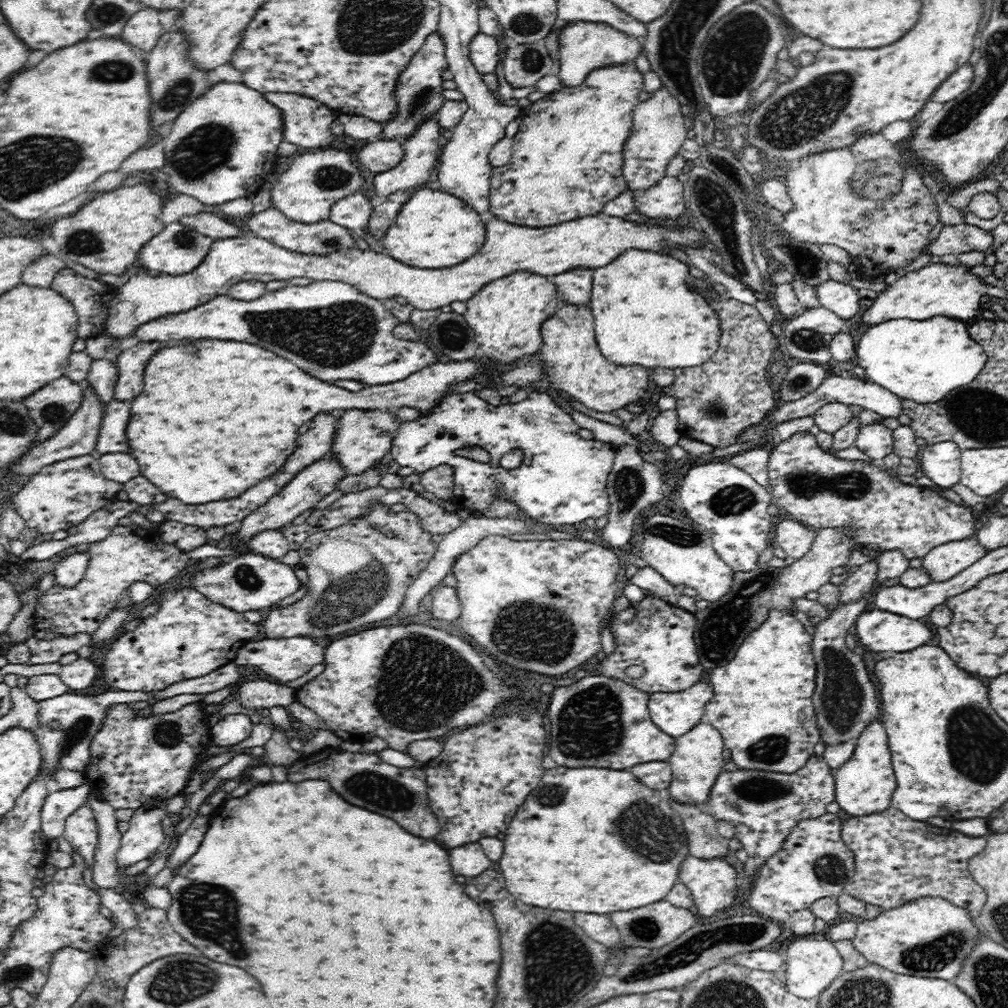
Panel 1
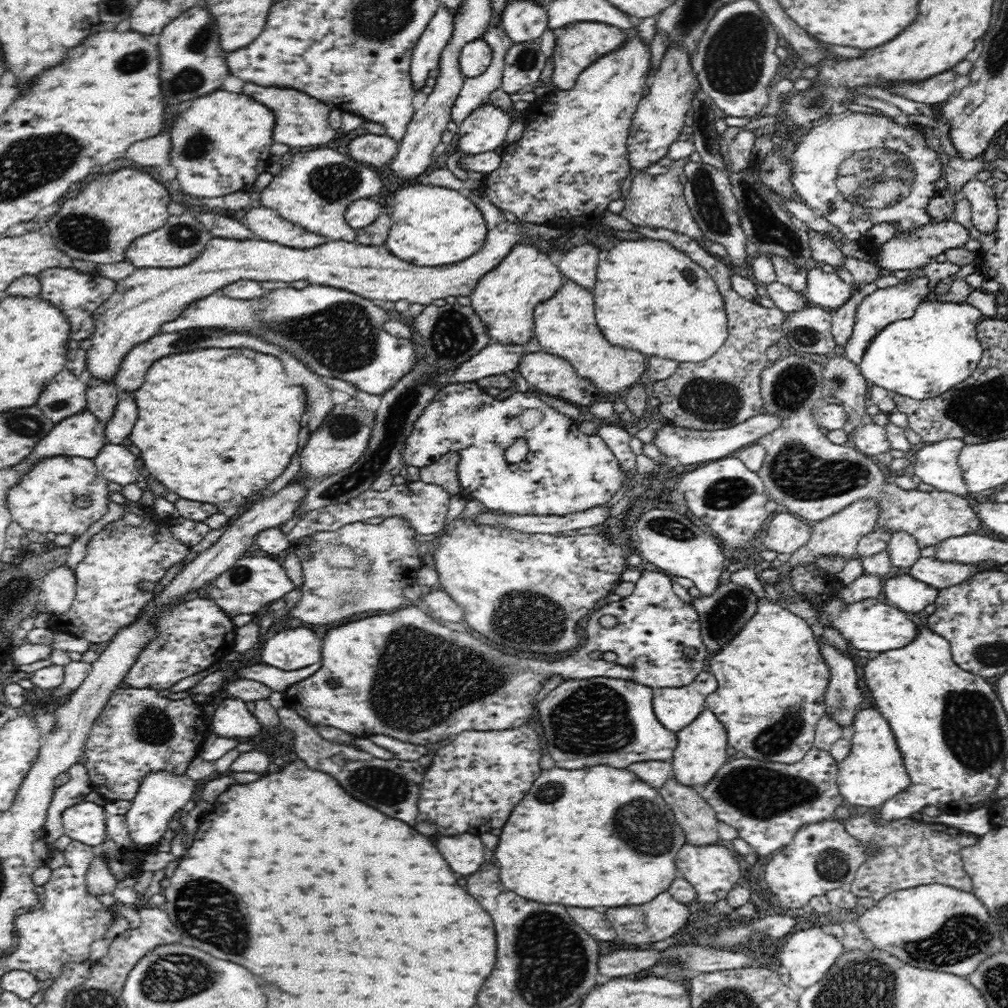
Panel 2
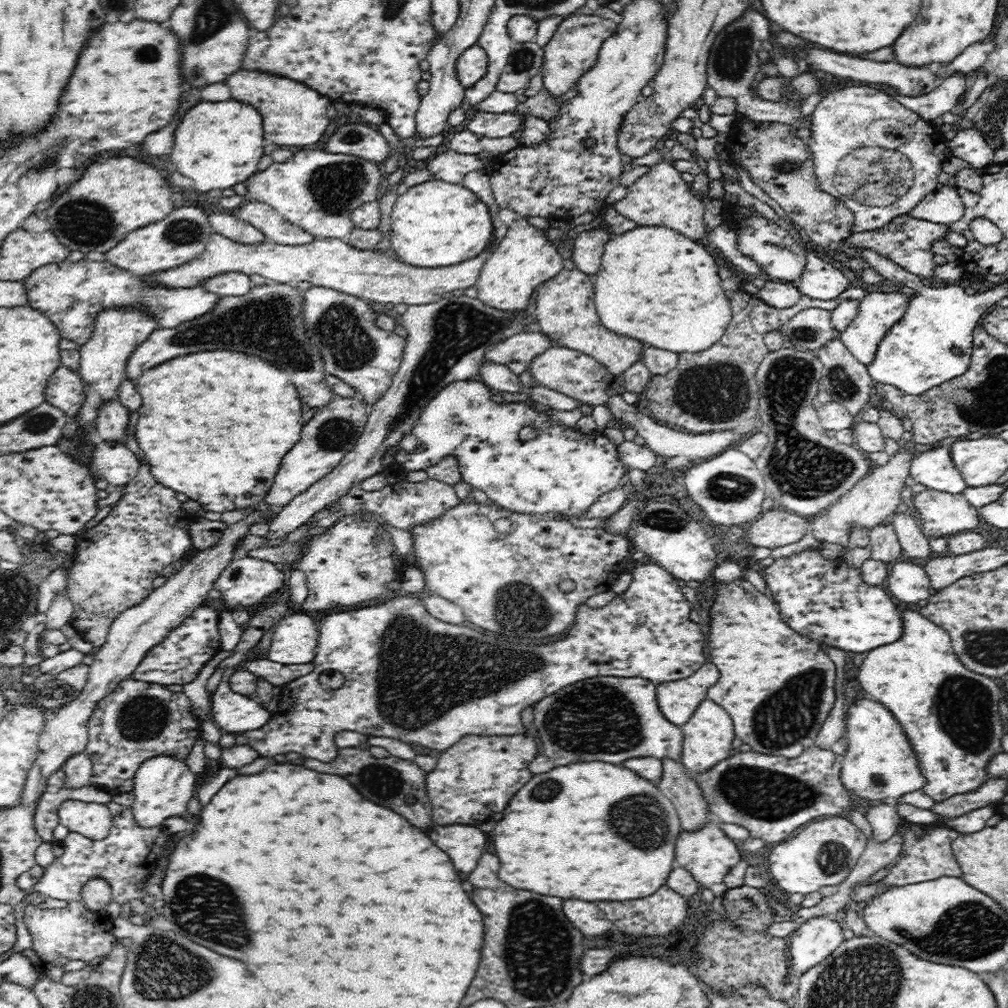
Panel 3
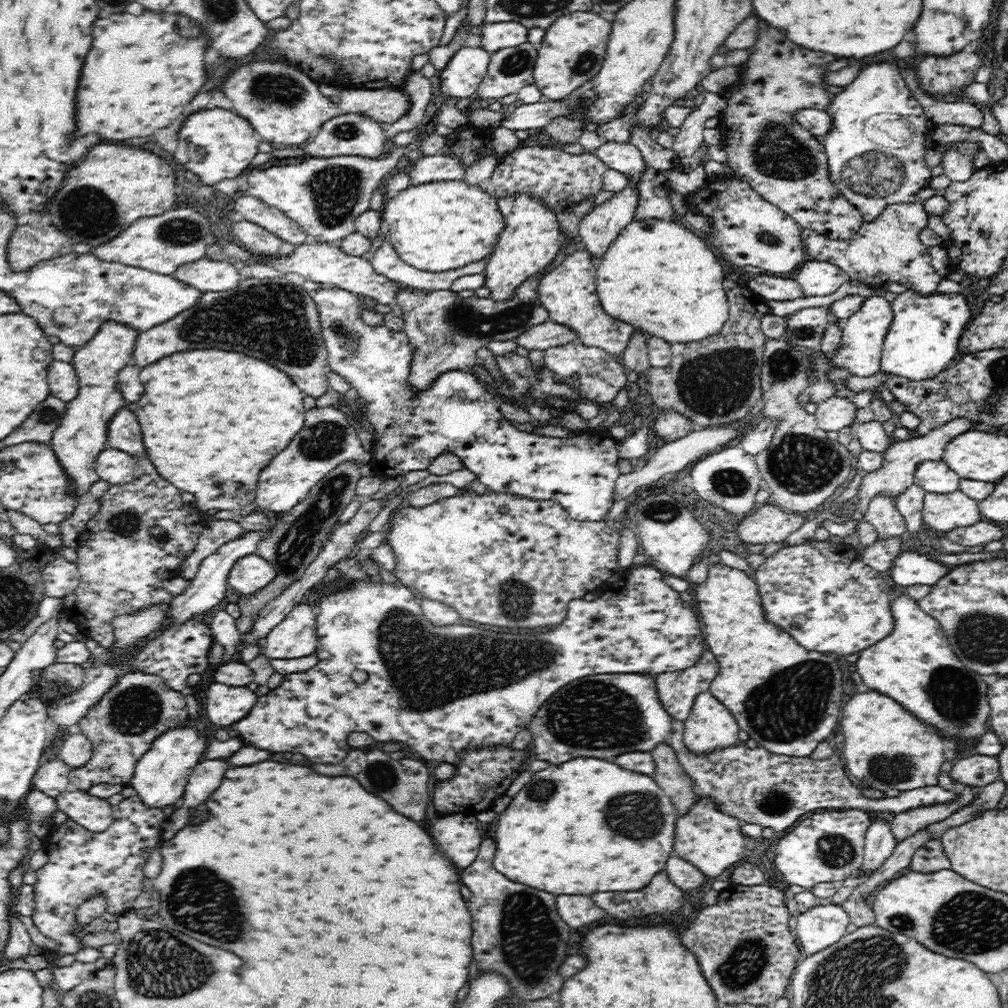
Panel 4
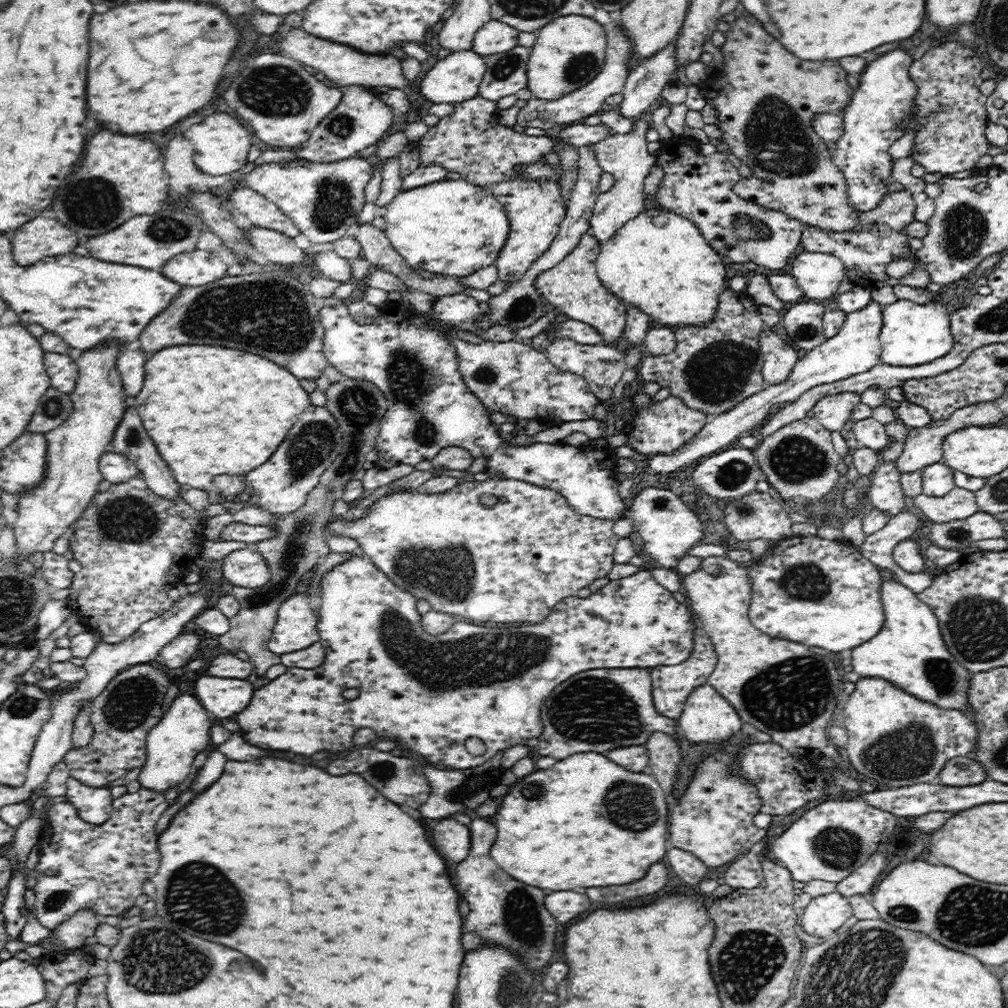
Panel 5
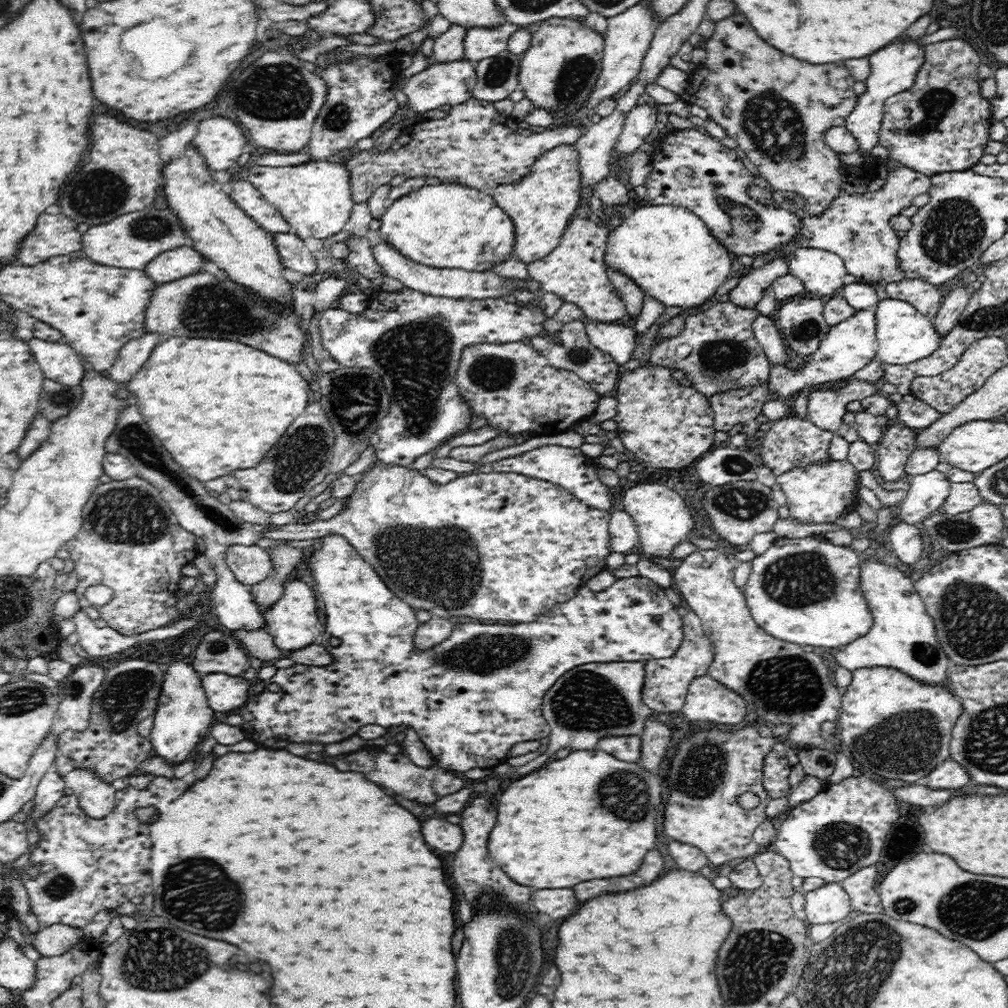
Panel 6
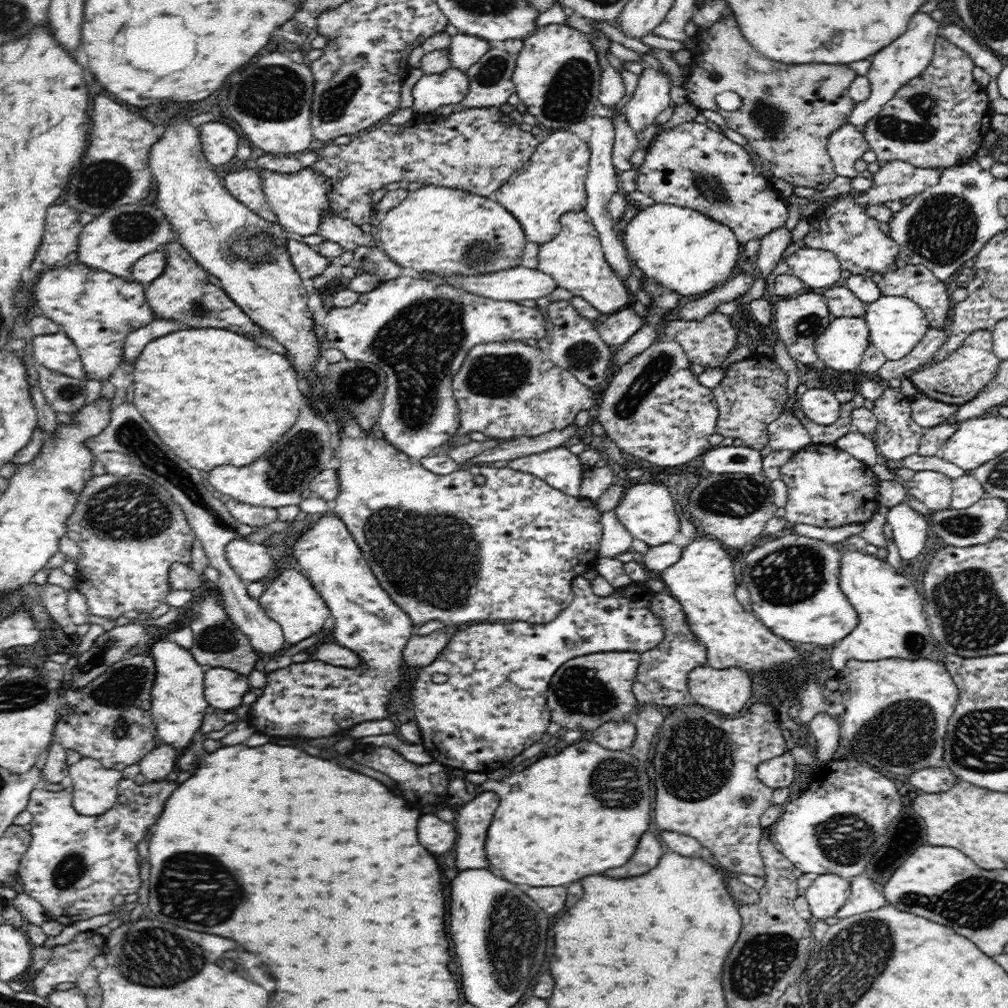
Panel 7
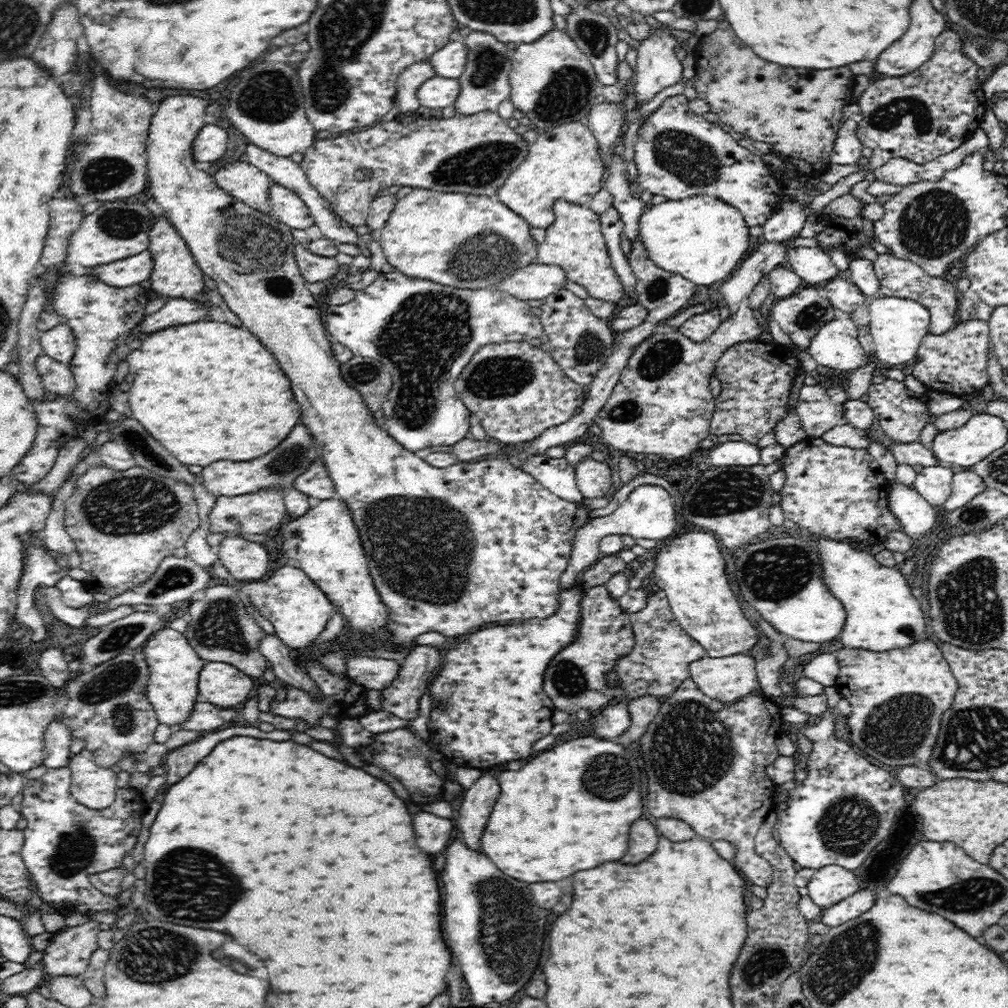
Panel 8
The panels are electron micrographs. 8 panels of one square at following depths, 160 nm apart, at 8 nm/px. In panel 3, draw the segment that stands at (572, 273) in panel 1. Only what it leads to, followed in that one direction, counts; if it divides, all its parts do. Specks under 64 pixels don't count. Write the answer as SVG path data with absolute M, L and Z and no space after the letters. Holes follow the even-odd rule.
M586 230L578 234L568 259L574 262L582 273L588 276L596 274L601 265L604 247L613 236L613 233L609 235L602 230Z

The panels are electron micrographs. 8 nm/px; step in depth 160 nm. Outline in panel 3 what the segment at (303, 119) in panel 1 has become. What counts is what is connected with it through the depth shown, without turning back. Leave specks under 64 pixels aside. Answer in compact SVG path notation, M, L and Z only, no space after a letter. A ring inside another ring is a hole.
M238 70L226 80L232 98L240 102L252 104L264 118L264 138L282 146L308 146L317 144L326 134L330 118L326 112L332 106L332 101L322 94L308 88L304 83L296 82L288 77L270 75L260 71L248 72Z

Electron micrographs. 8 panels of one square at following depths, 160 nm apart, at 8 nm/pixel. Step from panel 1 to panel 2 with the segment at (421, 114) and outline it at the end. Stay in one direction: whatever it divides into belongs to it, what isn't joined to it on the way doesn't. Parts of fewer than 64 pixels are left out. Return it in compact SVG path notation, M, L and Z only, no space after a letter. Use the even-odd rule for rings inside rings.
M440 6L418 39L411 56L409 76L414 93L423 90L430 71L439 67L444 47L449 43L453 30L452 11Z

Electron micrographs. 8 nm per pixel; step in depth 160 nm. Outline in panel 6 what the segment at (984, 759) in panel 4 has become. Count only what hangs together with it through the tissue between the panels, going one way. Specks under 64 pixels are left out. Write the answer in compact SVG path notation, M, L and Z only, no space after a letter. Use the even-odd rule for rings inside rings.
M950 758L927 774L922 783L930 788L958 790L970 785L972 780L968 771L959 762Z

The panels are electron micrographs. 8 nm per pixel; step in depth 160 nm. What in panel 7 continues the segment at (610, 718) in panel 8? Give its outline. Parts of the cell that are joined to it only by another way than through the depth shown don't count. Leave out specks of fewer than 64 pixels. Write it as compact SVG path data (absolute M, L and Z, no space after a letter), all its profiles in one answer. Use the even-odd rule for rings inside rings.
M605 722L592 733L592 740L604 749L628 752L636 735L633 722Z

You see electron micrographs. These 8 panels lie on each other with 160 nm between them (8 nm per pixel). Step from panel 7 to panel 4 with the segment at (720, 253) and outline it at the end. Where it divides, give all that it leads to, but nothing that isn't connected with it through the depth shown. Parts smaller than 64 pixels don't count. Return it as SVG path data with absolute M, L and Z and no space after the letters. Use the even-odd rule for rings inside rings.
M648 219L628 223L600 260L596 262L596 267L596 288L604 312L612 319L632 325L646 336L656 336L656 338L660 338L671 345L674 343L698 342L716 334L729 319L729 297L723 287L724 270L722 269L722 263L716 259L714 252L706 246L702 238L689 230L688 227L680 225L680 223L668 222L666 219Z

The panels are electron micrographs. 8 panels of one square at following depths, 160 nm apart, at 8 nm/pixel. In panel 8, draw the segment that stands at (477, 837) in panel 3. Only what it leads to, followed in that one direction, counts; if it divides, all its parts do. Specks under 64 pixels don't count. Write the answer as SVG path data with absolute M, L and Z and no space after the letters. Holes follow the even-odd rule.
M420 812L414 816L416 842L424 852L440 852L446 848L452 834L450 819L434 816L430 812Z

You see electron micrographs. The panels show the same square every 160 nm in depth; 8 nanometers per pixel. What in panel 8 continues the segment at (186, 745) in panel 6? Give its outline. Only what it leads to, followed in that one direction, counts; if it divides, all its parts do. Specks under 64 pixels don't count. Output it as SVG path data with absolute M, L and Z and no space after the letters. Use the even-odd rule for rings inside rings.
M166 624L159 631L156 631L143 646L143 654L149 666L147 697L150 703L152 703L152 708L155 710L158 723L166 725L172 731L180 730L190 720L190 716L194 712L194 705L197 703L197 694L199 691L199 674L207 661L202 660L198 656L184 634L170 629Z

